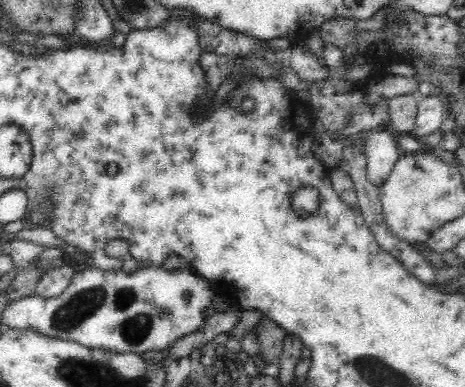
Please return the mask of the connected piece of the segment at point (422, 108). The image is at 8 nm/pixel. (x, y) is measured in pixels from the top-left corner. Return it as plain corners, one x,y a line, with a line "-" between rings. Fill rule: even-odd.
428,95
417,102
415,127
408,133
414,138
436,132
444,122
444,100
440,95

